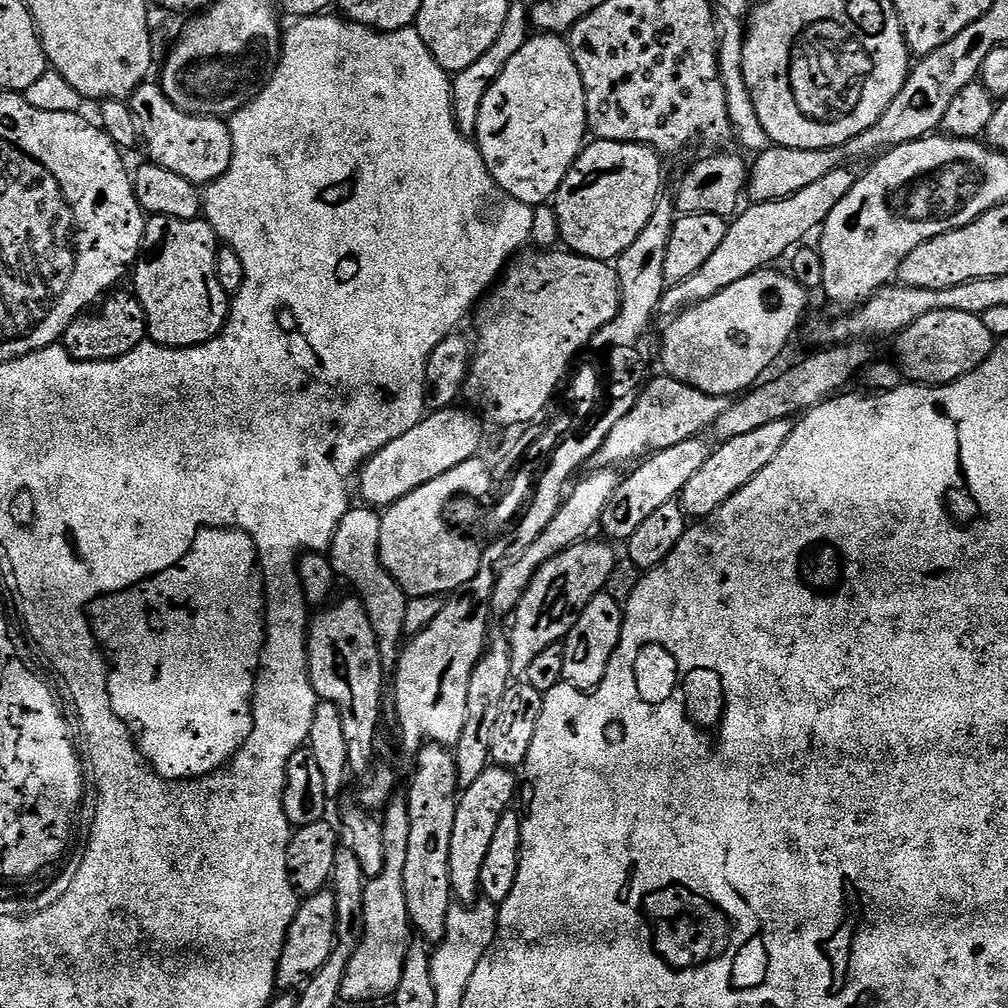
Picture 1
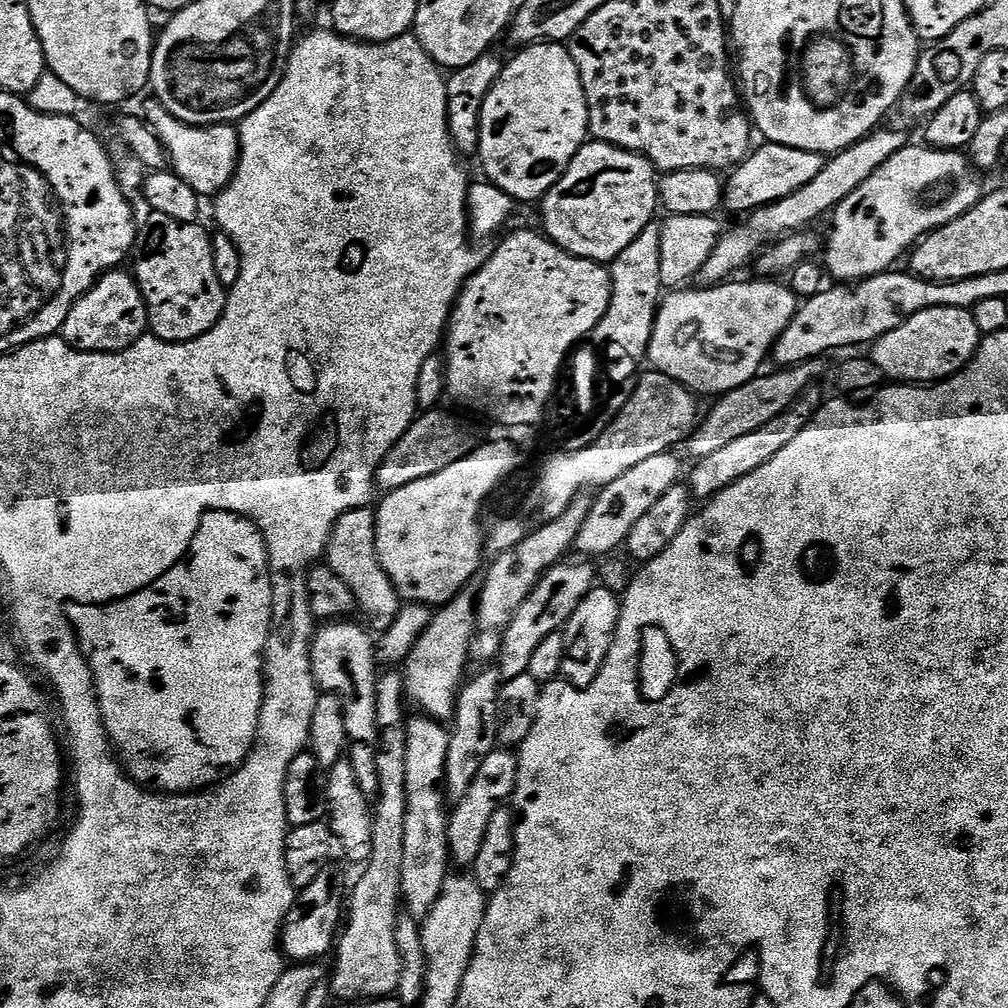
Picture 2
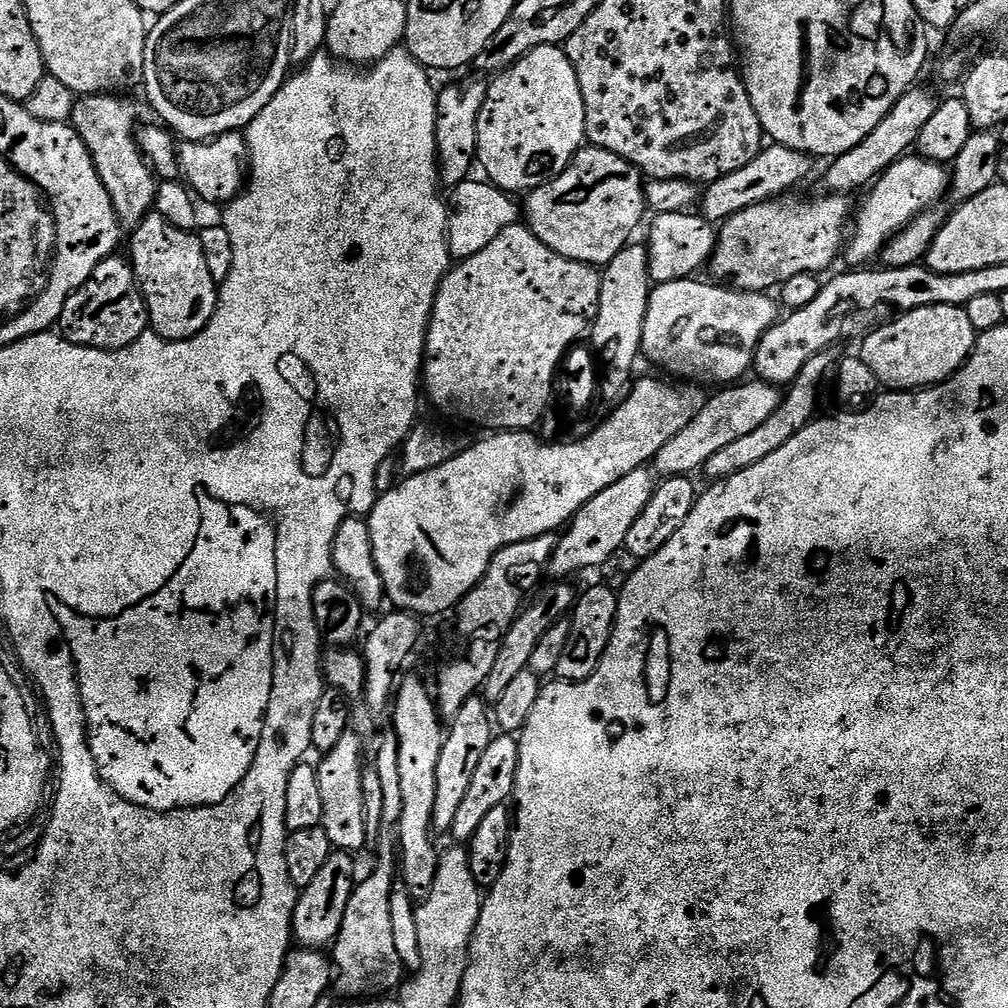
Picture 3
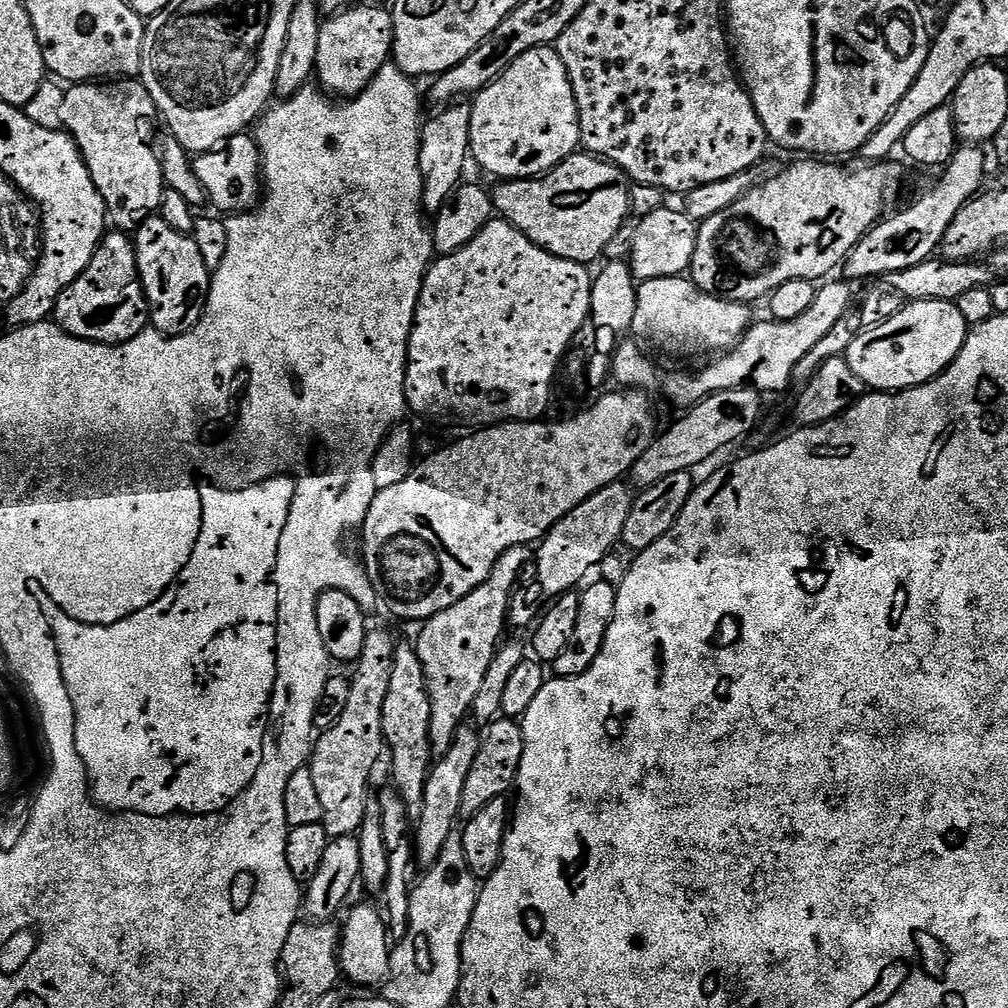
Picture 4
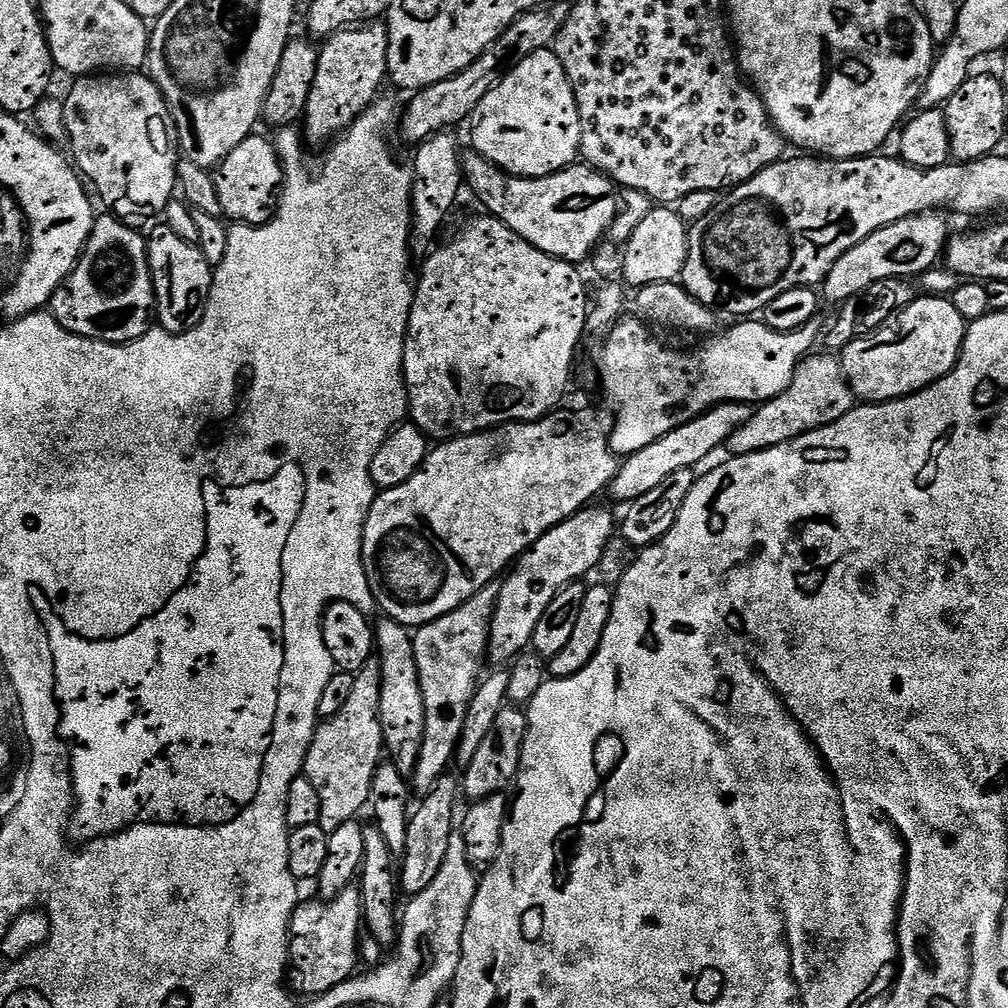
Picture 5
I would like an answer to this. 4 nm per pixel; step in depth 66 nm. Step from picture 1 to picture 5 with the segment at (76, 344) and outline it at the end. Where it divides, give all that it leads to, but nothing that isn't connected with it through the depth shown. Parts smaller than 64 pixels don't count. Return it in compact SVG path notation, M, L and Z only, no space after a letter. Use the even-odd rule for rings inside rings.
M105 215L92 227L76 269L52 295L50 314L62 327L82 338L129 344L142 338L154 324L156 291L152 289L148 265L148 241L128 225L131 223Z

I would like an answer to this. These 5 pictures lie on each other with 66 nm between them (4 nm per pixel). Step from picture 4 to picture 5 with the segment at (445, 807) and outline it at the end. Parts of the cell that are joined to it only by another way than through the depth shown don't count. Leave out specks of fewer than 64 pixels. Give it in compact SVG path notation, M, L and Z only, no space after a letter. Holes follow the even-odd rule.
M445 774L438 783L436 788L430 790L430 794L426 794L419 801L421 804L415 805L414 811L411 813L408 829L406 830L406 848L402 855L402 859L398 864L398 888L401 893L405 892L405 897L411 898L422 894L422 890L426 890L426 886L430 886L430 882L434 882L434 878L438 874L438 870L442 870L442 862L446 862L446 850L450 850L450 834L454 831L455 822L458 820L458 812L456 816L456 795L461 795L462 788L452 774Z

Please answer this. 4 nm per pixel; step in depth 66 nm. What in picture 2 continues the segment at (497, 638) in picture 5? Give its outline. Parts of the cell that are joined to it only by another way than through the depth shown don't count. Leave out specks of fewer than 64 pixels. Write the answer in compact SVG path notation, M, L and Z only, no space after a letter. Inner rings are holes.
M663 452L654 458L646 458L646 462L638 462L631 470L626 470L622 478L614 478L606 487L599 489L598 495L592 501L590 514L586 514L586 522L582 522L582 528L578 530L575 551L581 552L581 557L604 558L609 554L615 553L616 548L627 541L630 530L634 530L636 523L674 486L680 476L680 460L672 452Z

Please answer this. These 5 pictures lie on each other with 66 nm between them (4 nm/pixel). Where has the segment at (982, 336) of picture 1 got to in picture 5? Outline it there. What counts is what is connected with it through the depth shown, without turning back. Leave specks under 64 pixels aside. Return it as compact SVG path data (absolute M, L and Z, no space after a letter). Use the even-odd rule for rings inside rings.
M924 294L912 304L906 305L884 324L863 338L851 340L839 353L840 364L844 367L846 378L854 394L864 402L883 402L897 400L928 388L951 372L960 356L960 347L964 345L966 321L958 310L954 310L951 299Z

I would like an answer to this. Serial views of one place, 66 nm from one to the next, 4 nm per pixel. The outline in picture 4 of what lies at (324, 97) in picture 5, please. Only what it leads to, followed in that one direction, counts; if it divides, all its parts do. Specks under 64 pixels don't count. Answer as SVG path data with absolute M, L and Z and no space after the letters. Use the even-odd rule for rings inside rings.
M364 4L361 8L353 6L345 12L329 15L320 26L315 70L323 91L336 98L360 95L382 66L389 63L393 40L394 22L387 7L375 8L372 4Z

